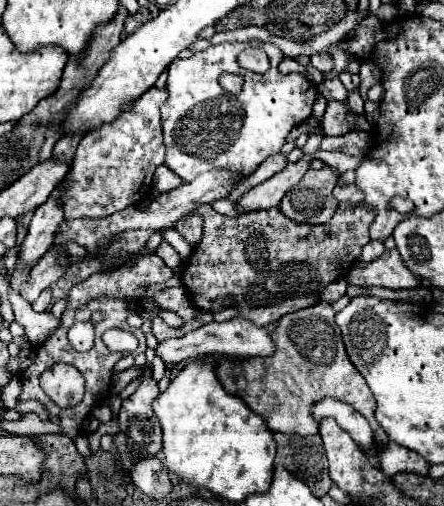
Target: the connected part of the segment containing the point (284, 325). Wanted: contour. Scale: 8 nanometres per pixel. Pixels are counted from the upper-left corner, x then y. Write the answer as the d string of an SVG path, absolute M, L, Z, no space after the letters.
M320 301L314 307L288 313L274 323L270 337L276 345L276 353L270 357L216 355L216 375L222 387L228 393L238 395L254 413L258 413L270 431L298 435L318 433L318 423L312 419L310 405L322 397L334 397L352 405L370 421L378 443L388 441L386 433L374 419L374 395L346 355L340 327L334 323L334 309L330 303Z

